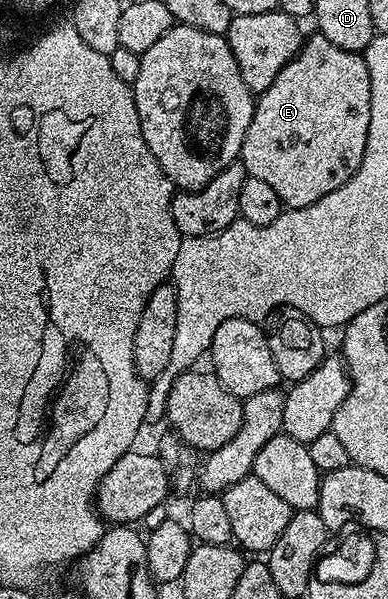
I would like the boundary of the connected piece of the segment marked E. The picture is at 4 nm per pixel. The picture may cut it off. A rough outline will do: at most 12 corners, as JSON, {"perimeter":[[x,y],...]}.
{"perimeter":[[313,34],[256,97],[239,162],[286,209],[359,170],[371,78]]}

